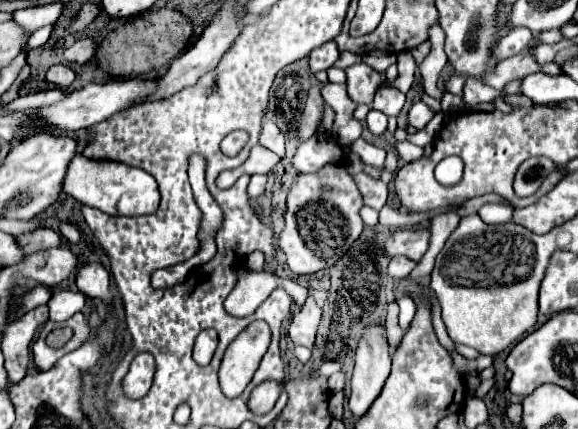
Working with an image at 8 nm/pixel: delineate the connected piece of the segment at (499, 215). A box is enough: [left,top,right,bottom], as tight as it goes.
[478,203,512,225]

